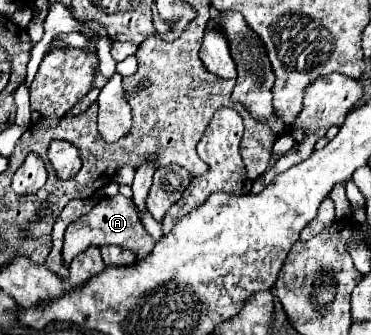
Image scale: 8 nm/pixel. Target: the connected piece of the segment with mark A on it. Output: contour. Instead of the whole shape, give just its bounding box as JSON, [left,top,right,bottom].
[62,194,154,264]

